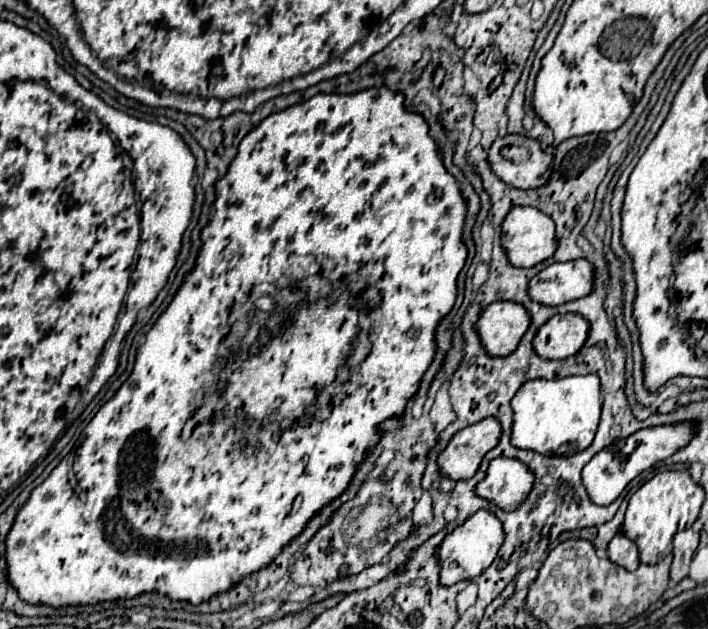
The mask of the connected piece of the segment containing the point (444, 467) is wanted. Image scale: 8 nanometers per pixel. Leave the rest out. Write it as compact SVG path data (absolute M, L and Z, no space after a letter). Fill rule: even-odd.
M487 417L475 425L459 431L447 449L439 455L441 473L455 481L471 479L483 457L499 443L501 439L501 423L495 417Z

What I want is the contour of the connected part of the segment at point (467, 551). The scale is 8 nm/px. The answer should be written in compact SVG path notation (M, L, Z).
M481 509L475 515L471 515L451 535L445 535L443 543L437 549L437 557L441 561L441 573L439 573L441 585L455 585L459 581L469 581L479 577L481 571L485 571L493 563L503 541L505 541L503 525L491 511Z

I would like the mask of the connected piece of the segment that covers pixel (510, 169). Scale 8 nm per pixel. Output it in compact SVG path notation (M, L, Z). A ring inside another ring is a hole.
M505 135L499 137L491 149L489 149L489 163L493 173L505 181L511 187L517 189L537 189L543 187L549 181L551 175L551 167L553 167L553 155L545 153L539 143L531 137L525 135ZM505 145L523 145L529 151L529 159L521 161L521 163L513 163L507 161L501 155L501 149Z

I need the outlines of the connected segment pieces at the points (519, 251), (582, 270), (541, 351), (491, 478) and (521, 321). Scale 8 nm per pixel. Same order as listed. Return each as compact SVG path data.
M513 207L503 221L501 243L509 255L509 261L515 267L535 267L541 261L547 261L557 251L557 237L553 219L533 207Z
M587 259L553 263L531 279L529 295L533 301L551 307L581 299L593 291L593 273L595 267Z
M565 313L549 319L533 339L539 357L563 361L581 351L589 337L589 321L579 313Z
M493 459L487 477L477 485L477 495L503 511L519 509L535 483L533 471L519 459Z
M495 301L483 309L477 331L483 347L493 357L511 355L531 325L529 311L515 301Z

